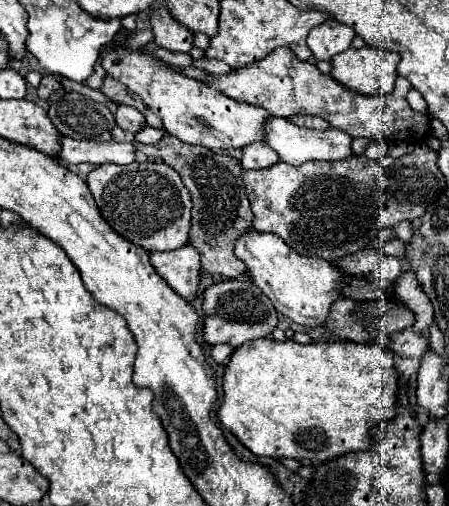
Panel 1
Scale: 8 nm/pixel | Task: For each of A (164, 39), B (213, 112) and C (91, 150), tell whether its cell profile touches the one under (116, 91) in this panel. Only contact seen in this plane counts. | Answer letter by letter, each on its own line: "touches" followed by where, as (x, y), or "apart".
A: apart
B: touches (128, 88)
C: apart

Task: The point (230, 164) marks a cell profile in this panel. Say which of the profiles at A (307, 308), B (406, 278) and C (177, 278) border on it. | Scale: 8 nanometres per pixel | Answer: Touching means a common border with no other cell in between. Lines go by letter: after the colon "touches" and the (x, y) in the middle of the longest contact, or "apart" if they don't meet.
A: touches (234, 252)
B: apart
C: touches (198, 253)

